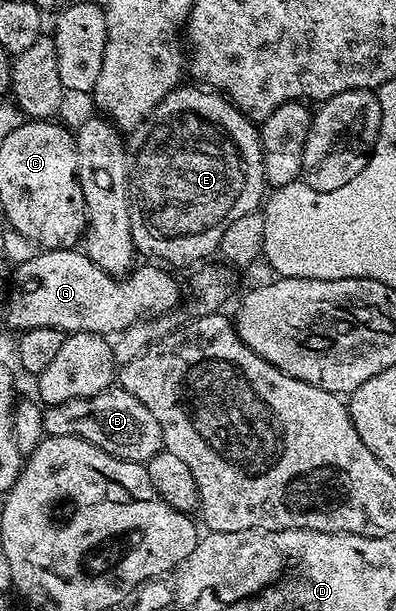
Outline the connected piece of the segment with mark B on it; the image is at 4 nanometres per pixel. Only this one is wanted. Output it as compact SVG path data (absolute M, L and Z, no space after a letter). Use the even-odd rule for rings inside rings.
M121 386L104 387L94 396L83 400L70 400L64 404L52 404L43 416L44 433L47 436L76 436L109 454L118 460L132 460L134 464L143 464L164 451L163 435L157 418L133 394Z

